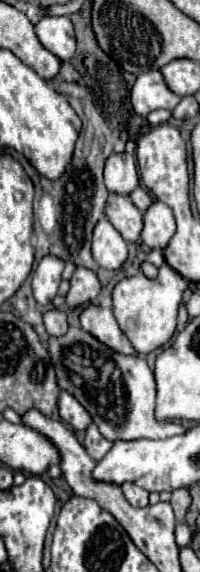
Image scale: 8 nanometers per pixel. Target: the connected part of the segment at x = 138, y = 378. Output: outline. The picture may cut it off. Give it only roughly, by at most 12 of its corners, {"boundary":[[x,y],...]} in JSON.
{"boundary":[[80,326],[50,336],[58,386],[108,440],[184,432],[156,422],[142,356]]}

